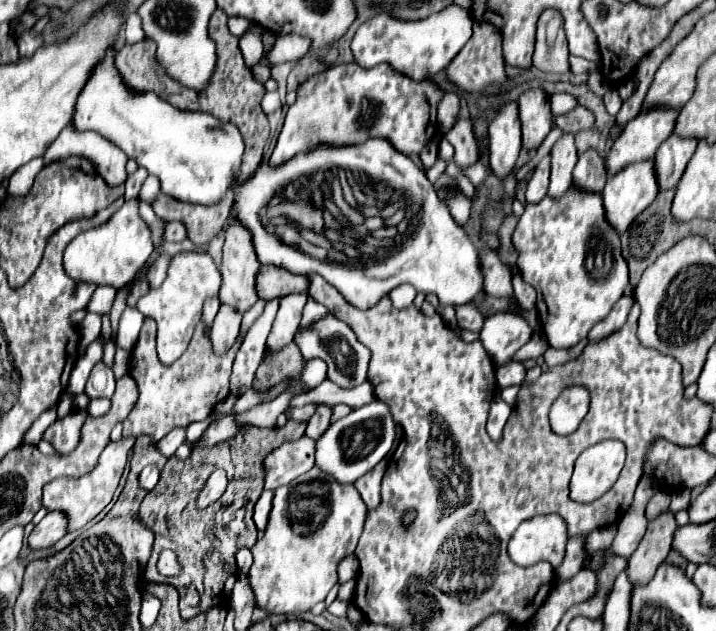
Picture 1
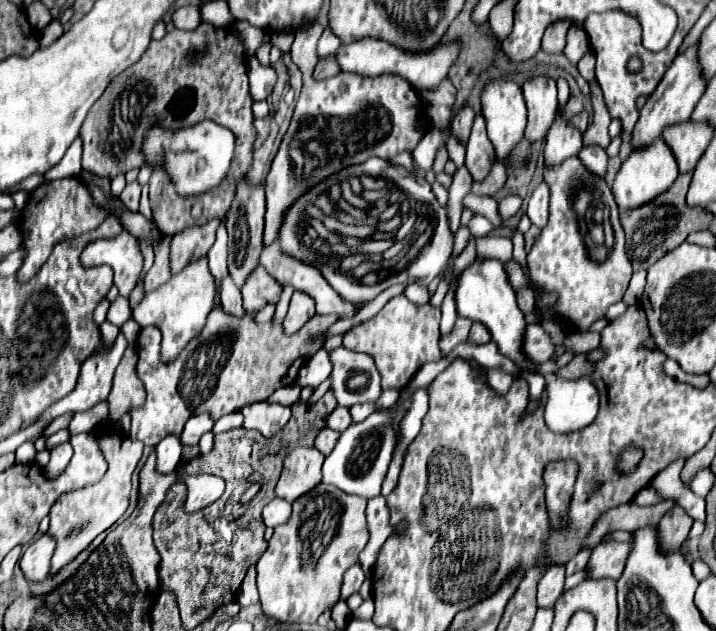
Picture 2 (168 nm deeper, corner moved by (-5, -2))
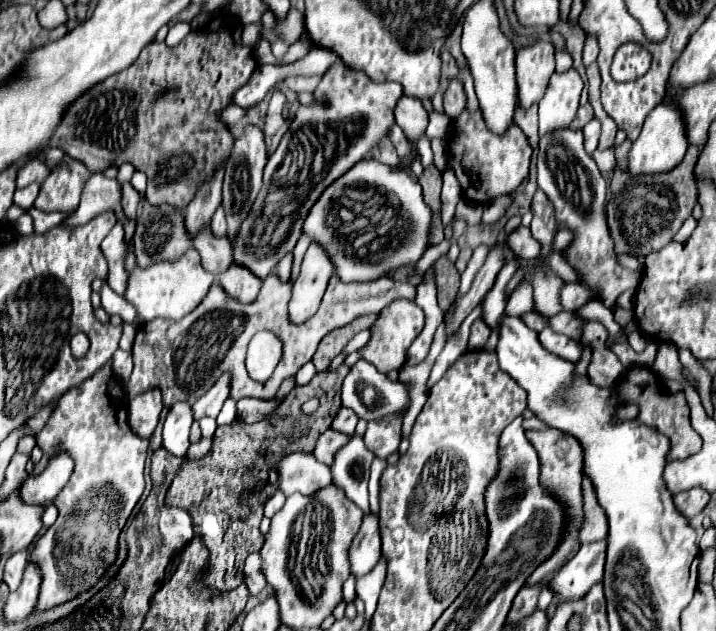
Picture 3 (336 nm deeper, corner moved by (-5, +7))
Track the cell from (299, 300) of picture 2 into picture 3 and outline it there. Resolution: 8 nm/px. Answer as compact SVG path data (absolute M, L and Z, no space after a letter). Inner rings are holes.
M312 242L306 250L306 256L300 266L300 274L292 288L292 300L290 300L290 320L300 324L308 320L312 314L316 314L322 294L326 290L328 280L334 276L334 266L324 256L328 254L324 248L320 248L318 242Z

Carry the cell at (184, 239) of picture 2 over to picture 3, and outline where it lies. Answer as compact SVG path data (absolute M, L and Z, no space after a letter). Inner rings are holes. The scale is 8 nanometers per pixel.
M224 168L216 170L216 178L212 182L204 182L200 190L196 192L196 198L186 206L184 218L186 218L186 228L192 236L200 230L200 226L208 224L212 214L222 202L222 180L224 180Z

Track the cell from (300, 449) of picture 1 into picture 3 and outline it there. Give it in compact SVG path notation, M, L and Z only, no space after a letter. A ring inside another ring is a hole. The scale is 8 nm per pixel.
M288 454L280 462L280 490L286 496L300 492L302 496L314 494L316 490L332 484L330 468L322 466L314 454Z

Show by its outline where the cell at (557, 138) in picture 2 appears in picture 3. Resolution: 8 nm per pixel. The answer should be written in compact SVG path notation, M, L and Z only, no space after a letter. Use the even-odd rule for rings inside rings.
M576 68L552 74L546 94L540 100L540 134L570 126L578 110L582 86L584 82Z

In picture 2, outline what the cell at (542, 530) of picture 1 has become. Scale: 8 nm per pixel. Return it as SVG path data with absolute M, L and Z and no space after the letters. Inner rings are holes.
M554 565L546 573L546 579L540 579L540 583L538 583L538 607L554 607L556 599L564 591L564 579L566 579L564 573L566 573L564 565Z

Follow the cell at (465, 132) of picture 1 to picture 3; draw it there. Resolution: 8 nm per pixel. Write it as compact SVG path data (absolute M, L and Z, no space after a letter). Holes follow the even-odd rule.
M452 78L444 92L444 112L454 120L464 110L464 106L466 106L466 94L462 82L458 78Z

